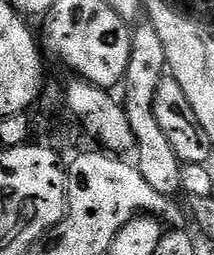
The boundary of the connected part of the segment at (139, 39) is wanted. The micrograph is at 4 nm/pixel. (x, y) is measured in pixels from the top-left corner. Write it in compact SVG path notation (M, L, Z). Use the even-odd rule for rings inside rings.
M141 20L133 30L132 48L130 49L130 61L124 74L122 90L122 104L126 117L129 118L130 128L133 129L136 153L135 164L142 173L142 177L158 193L174 197L181 192L181 161L174 153L173 146L170 145L166 133L162 132L162 127L158 124L157 115L153 111L153 99L157 93L157 87L161 83L167 70L165 61L164 39L157 30L155 24L149 20Z

